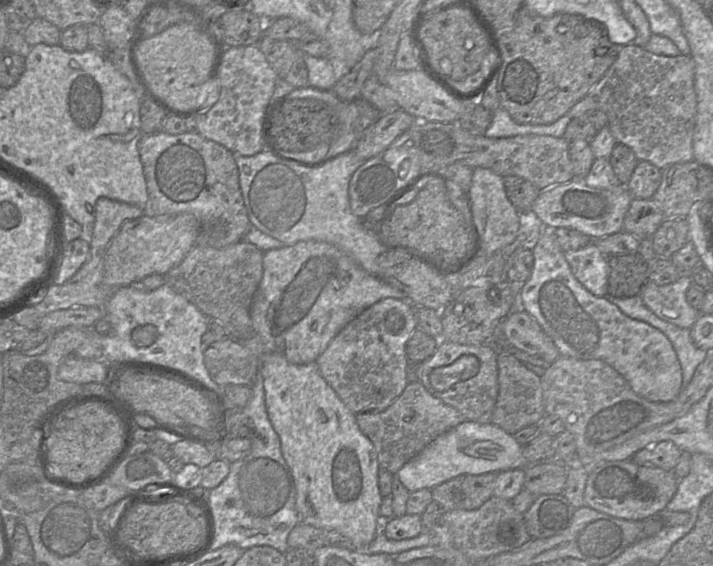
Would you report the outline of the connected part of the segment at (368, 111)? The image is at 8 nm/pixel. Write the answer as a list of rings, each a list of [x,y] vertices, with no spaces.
[[[311,86],[296,88],[288,100],[296,98],[317,99],[327,103],[337,113],[338,136],[331,142],[325,155],[326,161],[353,150],[364,131],[373,125],[382,115],[380,111],[362,97],[352,101],[344,101],[332,90],[320,90]]]

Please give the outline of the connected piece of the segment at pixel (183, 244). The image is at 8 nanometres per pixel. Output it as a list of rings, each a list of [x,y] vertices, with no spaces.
[[[189,213],[148,216],[125,222],[108,245],[104,257],[104,283],[115,289],[134,285],[152,274],[165,275],[176,267],[196,245],[200,224]]]

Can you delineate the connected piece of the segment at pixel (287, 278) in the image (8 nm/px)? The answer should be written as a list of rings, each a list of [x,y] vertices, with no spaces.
[[[306,240],[263,252],[263,276],[256,290],[250,316],[256,334],[292,364],[315,362],[338,333],[362,311],[376,302],[394,298],[406,300],[402,291],[373,276],[335,246]]]

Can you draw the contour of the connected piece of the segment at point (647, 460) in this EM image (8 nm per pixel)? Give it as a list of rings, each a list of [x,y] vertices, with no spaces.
[[[661,441],[636,452],[631,460],[637,465],[654,466],[674,471],[682,451],[672,441]]]

